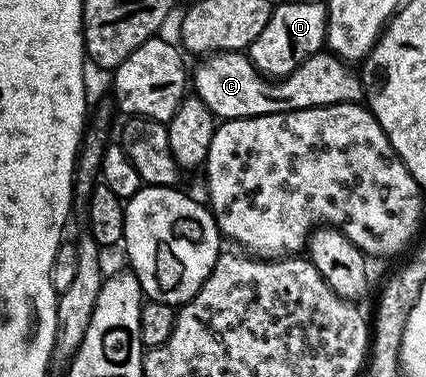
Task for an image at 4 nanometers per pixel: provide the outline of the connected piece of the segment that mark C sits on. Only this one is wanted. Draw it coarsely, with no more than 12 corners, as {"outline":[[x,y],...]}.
{"outline":[[324,50],[268,78],[212,52],[193,92],[220,121],[358,104],[363,81]]}

